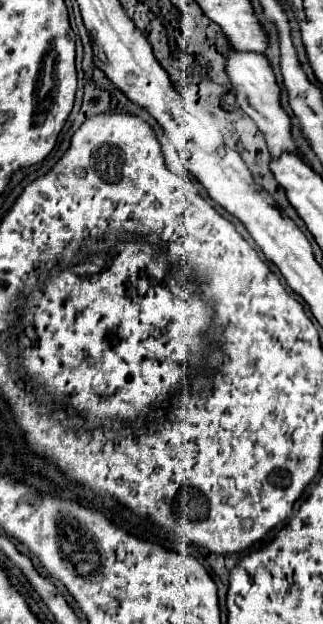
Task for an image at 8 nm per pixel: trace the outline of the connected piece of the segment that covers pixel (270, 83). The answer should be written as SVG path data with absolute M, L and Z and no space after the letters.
M228 47L226 55L226 75L236 91L240 109L258 125L258 129L264 133L268 151L272 157L278 157L282 151L294 151L298 153L294 141L290 139L290 117L280 105L280 87L276 83L274 71L268 63L268 59L262 53L254 51L236 51Z

